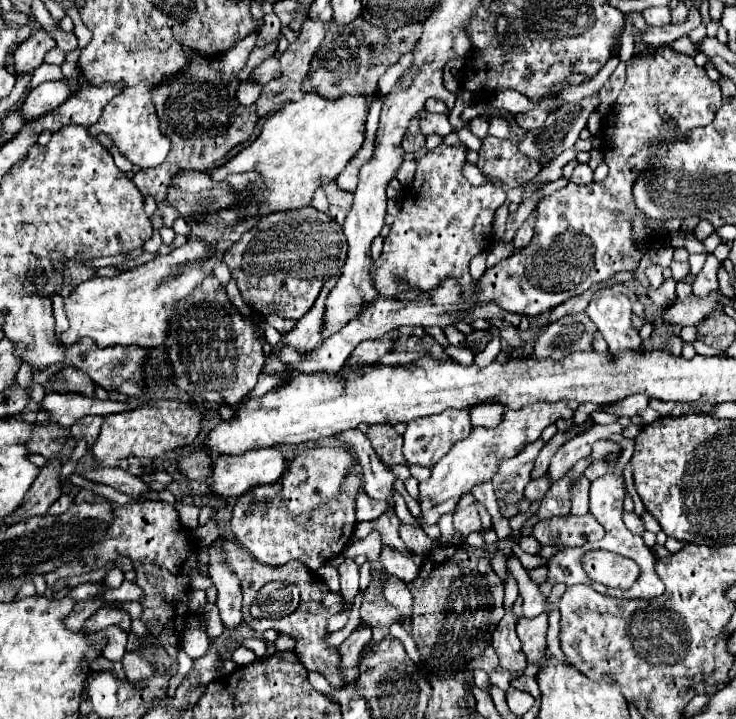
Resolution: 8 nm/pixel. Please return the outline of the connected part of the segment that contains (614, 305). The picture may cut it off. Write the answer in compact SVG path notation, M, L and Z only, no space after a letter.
M604 288L596 292L586 308L586 314L592 318L614 356L626 350L642 350L642 340L630 322L630 300L620 290Z

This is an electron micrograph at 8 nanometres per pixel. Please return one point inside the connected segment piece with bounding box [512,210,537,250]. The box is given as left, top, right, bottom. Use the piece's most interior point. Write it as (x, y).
(522, 239)

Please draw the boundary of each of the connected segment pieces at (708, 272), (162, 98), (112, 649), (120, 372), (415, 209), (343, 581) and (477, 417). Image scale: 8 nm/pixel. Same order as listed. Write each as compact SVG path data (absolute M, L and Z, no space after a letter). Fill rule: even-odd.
M710 254L710 256L708 256L708 262L706 262L706 266L704 266L704 270L702 270L702 272L694 278L694 282L692 282L692 292L694 292L694 294L706 296L708 292L718 290L718 278L716 278L718 266L720 266L720 262Z
M258 30L250 32L250 36L246 36L242 42L236 42L230 50L226 50L226 54L220 54L218 58L206 58L202 54L198 54L196 50L188 50L188 56L192 60L188 60L186 68L180 70L178 74L174 76L168 76L164 78L158 86L154 86L152 90L152 102L156 106L156 116L160 120L160 130L170 138L172 142L172 150L168 154L168 158L156 166L156 168L148 168L148 170L140 170L134 174L132 182L138 186L140 194L144 198L154 198L156 200L156 206L158 208L164 208L164 206L170 206L170 200L168 200L168 188L172 186L172 178L182 172L182 170L200 170L200 172L208 172L216 166L222 166L224 160L228 160L228 154L234 146L246 142L254 128L258 126L258 114L254 110L254 104L252 106L244 106L236 100L236 90L240 86L240 70L246 66L248 62L248 56L252 52L252 48L256 46L256 36L258 36Z
M110 626L103 631L90 634L89 637L99 637L99 635L104 635L107 639L102 655L110 661L121 661L125 653L128 633L119 626Z
M80 338L74 342L74 346L64 348L64 366L74 366L88 374L98 386L104 390L120 390L128 396L142 396L142 364L148 350L140 346L110 346L110 348L98 348L94 346L92 338Z
M440 144L438 148L428 150L428 152L418 160L418 168L416 168L414 182L404 190L406 194L404 194L404 200L402 200L402 210L398 212L396 222L394 222L392 228L390 228L390 234L384 238L384 250L382 250L382 254L380 254L380 260L376 260L376 264L372 266L372 278L374 278L374 282L378 284L378 292L380 292L380 286L392 286L394 280L404 280L408 286L420 288L420 290L424 290L424 292L426 292L426 290L432 290L434 286L438 286L438 282L444 282L446 278L458 278L458 282L462 282L462 290L470 290L470 286L474 286L474 280L472 280L472 276L470 276L470 272L468 272L468 264L470 264L470 260L472 260L476 254L486 252L486 250L490 248L490 244L492 244L492 240L494 240L494 238L492 238L492 220L494 220L494 212L496 212L498 206L502 206L502 202L504 202L504 198L506 198L506 192L504 192L502 188L492 186L492 184L472 186L472 184L464 178L464 174L462 174L464 164L466 164L466 152L468 152L466 144L456 144L456 146Z
M346 558L340 568L340 594L344 600L354 600L358 592L358 564L352 558Z
M484 402L482 406L470 408L470 420L472 426L496 426L502 420L504 408L500 402Z

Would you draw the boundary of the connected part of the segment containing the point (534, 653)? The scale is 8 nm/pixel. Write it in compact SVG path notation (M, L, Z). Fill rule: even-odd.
M540 614L536 618L520 618L518 620L518 638L522 642L522 652L528 660L542 664L544 646L546 646L546 630L548 630L548 616Z

